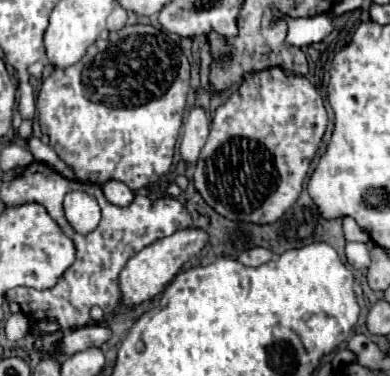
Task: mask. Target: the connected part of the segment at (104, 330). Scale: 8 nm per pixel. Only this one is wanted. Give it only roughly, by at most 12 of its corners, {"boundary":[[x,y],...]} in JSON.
{"boundary":[[87,324],[59,342],[59,352],[75,354],[103,346],[107,324]]}

